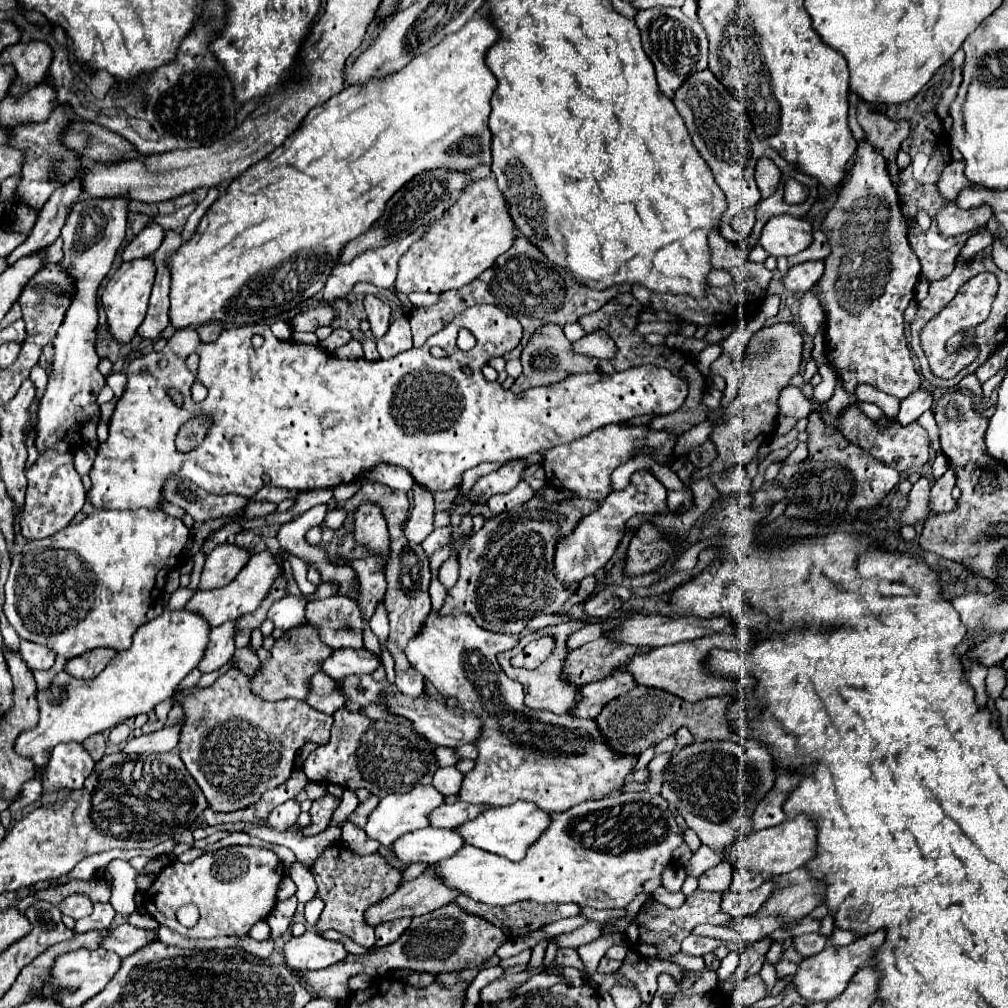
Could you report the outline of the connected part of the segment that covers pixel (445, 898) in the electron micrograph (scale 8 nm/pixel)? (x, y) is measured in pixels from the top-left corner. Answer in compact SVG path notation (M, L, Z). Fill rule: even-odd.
M421 874L419 878L399 886L395 890L395 894L389 894L387 898L383 898L381 902L373 904L367 908L365 912L365 924L367 926L379 926L397 918L415 918L415 916L423 916L427 912L433 912L441 906L451 904L457 898L457 894L453 890L447 890L447 886L443 886L443 882L439 882L439 878L431 878L431 874Z

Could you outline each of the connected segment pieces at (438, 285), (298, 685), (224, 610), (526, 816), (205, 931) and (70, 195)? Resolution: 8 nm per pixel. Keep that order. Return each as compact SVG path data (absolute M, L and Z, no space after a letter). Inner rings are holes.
M493 176L483 180L471 180L459 194L459 198L449 206L449 210L427 230L413 246L401 256L399 260L399 272L397 272L397 292L411 294L411 292L445 292L453 288L461 288L463 284L469 284L475 280L481 272L485 272L497 256L507 252L513 246L513 240L517 236L515 222L511 220L507 202L503 192L497 188L497 182Z
M297 626L287 630L269 650L271 656L267 662L261 662L261 666L251 676L251 692L263 700L277 702L285 698L297 698L303 700L307 696L307 682L311 674L321 670L321 660L331 654L329 646L323 646L319 642L319 634L315 634L315 628L311 626Z
M269 552L255 554L249 558L249 562L243 566L243 570L235 576L235 580L231 584L227 584L225 588L219 588L219 590L195 592L193 598L185 604L185 610L199 614L211 628L217 628L231 620L239 620L243 614L249 614L251 610L255 610L259 606L259 602L263 602L263 598L267 596L267 592L279 572L281 572L281 568L277 566L277 562L273 560L273 556Z
M515 802L507 808L487 808L477 818L457 826L455 832L463 838L465 844L519 862L527 852L527 846L531 846L531 842L535 842L535 838L539 838L539 834L547 828L547 822L551 822L551 816L543 814L543 810L535 810L531 802Z
M227 846L215 854L203 854L197 860L183 864L171 862L165 866L151 888L145 892L145 910L163 926L191 938L215 936L245 936L251 926L265 920L277 902L277 886L283 880L281 860L267 848L259 846ZM195 902L201 910L197 926L185 928L177 922L175 912L181 904Z
M79 176L75 180L71 180L67 186L55 190L55 194L51 194L51 198L47 200L47 206L43 206L43 210L39 212L39 218L37 218L29 238L19 248L15 248L13 254L7 258L7 266L13 266L17 260L37 254L37 252L45 250L49 244L53 244L59 238L59 232L65 224L69 208L81 196L83 196L83 190L81 190Z

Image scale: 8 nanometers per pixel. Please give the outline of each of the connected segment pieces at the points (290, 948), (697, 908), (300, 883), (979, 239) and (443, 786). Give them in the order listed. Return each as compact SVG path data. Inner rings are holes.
M305 932L301 936L293 936L283 946L285 966L293 970L319 970L323 966L331 966L335 962L341 962L347 952L343 944L325 940L317 932Z
M695 890L693 894L689 894L685 904L681 908L675 908L675 910L663 906L657 900L649 902L633 918L637 924L635 926L637 928L637 942L633 942L631 948L641 958L669 960L673 954L677 954L681 950L681 940L685 936L689 936L697 924L715 924L715 926L729 926L731 924L731 918L727 914L723 914L719 904L721 904L719 892L703 892L703 890Z
M295 862L295 864L291 866L291 880L293 880L295 886L297 886L295 896L297 896L299 902L305 904L305 902L309 902L309 900L315 898L315 892L317 892L315 878L313 878L313 874L311 874L307 868L303 868L299 862Z
M983 230L983 232L975 232L969 236L965 248L961 250L961 256L965 260L971 260L975 254L979 254L981 250L985 250L987 246L993 244L993 234L989 230Z
M439 768L433 778L433 786L445 796L459 794L461 782L463 782L463 774L457 768Z

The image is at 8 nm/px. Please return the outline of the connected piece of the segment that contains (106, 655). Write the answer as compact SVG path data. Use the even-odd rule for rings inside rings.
M95 648L91 652L67 662L65 670L77 678L95 678L115 658L115 654L117 652L111 648Z

